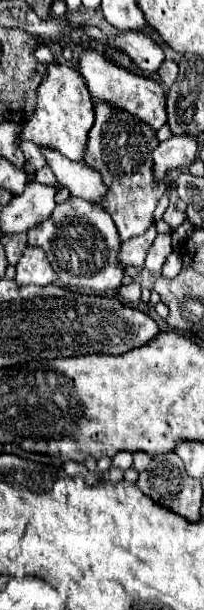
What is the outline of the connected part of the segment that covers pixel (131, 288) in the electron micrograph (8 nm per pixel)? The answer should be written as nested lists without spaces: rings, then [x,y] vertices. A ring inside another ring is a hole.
[[[129,283],[129,285],[123,285],[123,287],[119,287],[119,295],[121,295],[121,299],[125,301],[125,303],[137,303],[139,301],[139,297],[141,297],[141,287],[139,287],[139,283]]]

